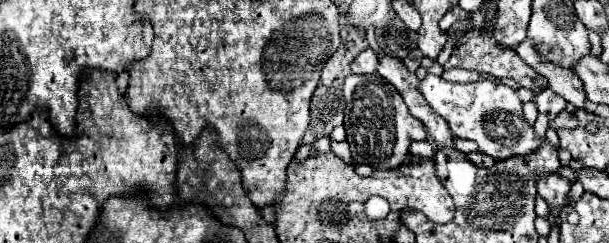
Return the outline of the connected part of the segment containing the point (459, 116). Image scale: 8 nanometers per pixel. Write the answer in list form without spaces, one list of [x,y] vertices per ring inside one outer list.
[[[427,74],[419,82],[419,92],[427,100],[427,104],[447,120],[451,132],[455,132],[457,138],[475,140],[479,144],[479,150],[483,154],[493,156],[495,160],[533,152],[539,144],[535,138],[535,130],[523,118],[521,100],[517,98],[517,92],[505,84],[493,84],[487,80],[459,84],[447,82],[441,76]]]

